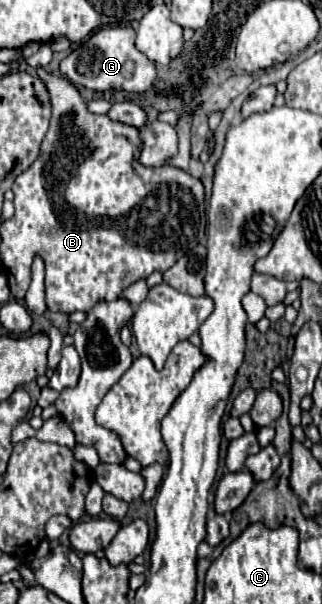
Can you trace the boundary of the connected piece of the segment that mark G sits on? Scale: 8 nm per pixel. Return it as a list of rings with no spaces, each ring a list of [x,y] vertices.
[[[103,26],[61,60],[61,74],[75,86],[85,86],[95,92],[125,90],[143,94],[157,78],[155,64],[135,48],[135,30],[131,26]]]

